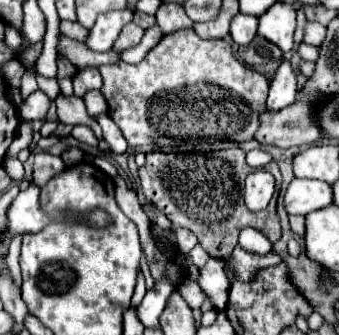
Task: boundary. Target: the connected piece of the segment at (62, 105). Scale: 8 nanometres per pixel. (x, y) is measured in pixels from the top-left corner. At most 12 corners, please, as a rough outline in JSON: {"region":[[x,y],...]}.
{"region":[[60,93],[54,102],[60,122],[90,126],[101,127],[88,115],[82,98]]}

